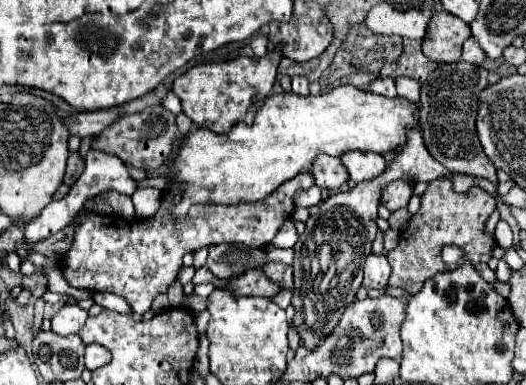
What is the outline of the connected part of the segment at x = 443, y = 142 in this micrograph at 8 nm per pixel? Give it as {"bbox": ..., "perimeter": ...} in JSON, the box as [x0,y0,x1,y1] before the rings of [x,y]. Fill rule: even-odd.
{"bbox":[420,62,498,184],"perimeter":[[[466,62],[440,64],[422,84],[420,126],[428,152],[448,170],[470,176],[482,176],[492,184],[498,184],[496,166],[484,154],[474,124],[478,112],[478,96],[486,86],[488,86],[488,72],[474,64]]]}

